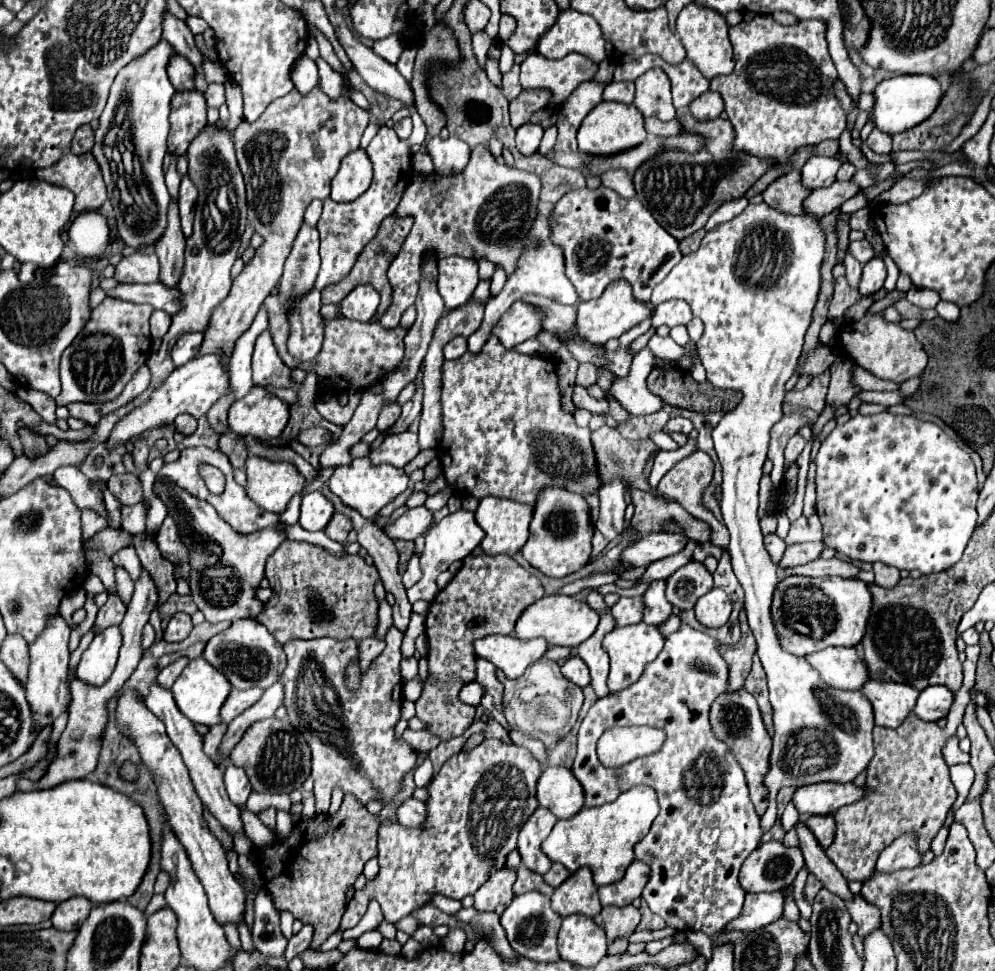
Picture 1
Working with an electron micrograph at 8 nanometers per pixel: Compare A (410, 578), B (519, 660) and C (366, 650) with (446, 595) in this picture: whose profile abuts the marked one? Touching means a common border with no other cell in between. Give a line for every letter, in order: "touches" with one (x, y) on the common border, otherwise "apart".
A: apart
B: touches (487, 635)
C: apart

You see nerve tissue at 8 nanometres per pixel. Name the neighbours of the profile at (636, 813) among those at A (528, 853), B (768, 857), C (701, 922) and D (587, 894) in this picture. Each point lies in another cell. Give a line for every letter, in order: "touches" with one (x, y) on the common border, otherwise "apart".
A: touches (543, 842)
B: apart
C: touches (626, 791)
D: touches (591, 873)

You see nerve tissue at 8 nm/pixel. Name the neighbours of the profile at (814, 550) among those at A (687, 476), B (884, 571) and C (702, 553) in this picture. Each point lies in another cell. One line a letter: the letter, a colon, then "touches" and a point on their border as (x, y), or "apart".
A: apart
B: apart
C: apart

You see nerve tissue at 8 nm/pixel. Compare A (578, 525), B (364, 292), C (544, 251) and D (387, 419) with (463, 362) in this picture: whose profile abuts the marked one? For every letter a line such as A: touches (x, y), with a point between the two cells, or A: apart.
A: touches (558, 487)
B: apart
C: touches (481, 348)
D: apart

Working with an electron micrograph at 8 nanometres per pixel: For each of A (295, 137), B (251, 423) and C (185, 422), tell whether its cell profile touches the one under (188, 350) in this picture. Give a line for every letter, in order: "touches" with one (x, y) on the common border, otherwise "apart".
A: touches (201, 343)
B: apart
C: apart

